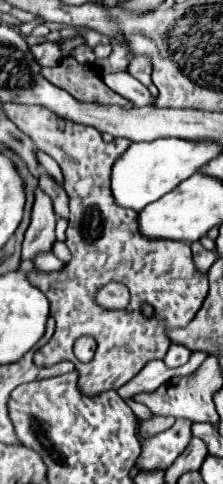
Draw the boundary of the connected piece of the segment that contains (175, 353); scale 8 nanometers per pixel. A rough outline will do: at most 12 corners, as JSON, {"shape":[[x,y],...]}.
{"shape":[[170,344],[164,364],[168,368],[186,364],[190,350]]}

